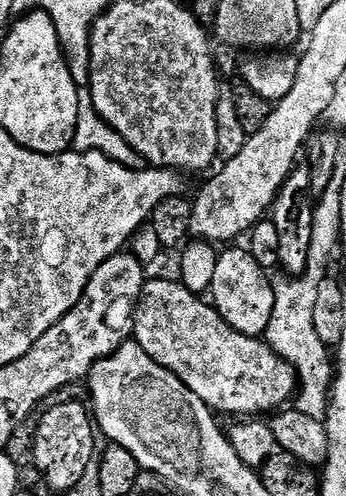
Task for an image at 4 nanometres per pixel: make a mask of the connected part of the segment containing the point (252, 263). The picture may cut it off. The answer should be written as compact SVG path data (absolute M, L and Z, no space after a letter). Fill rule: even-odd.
M230 246L227 252L223 251L216 262L216 274L213 275L209 295L214 295L212 307L236 331L245 336L263 335L266 327L271 327L276 316L276 292L272 284L266 281L267 273L258 264L250 250L245 247Z

